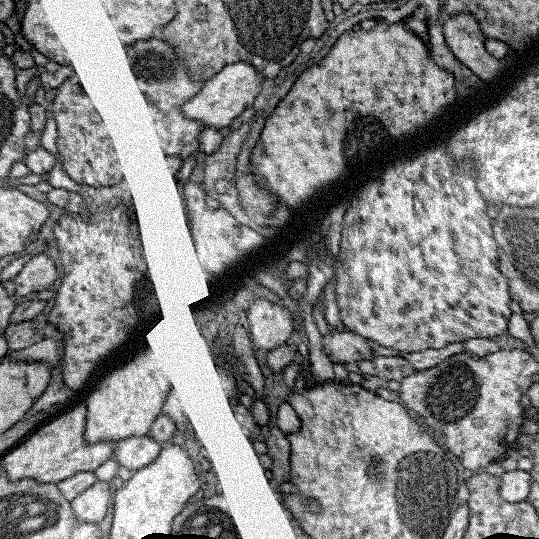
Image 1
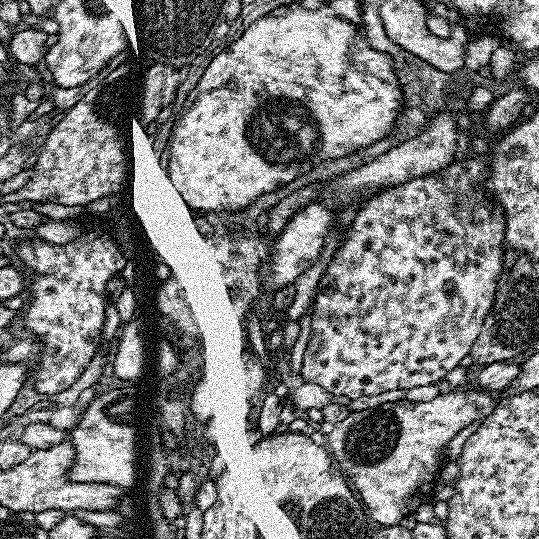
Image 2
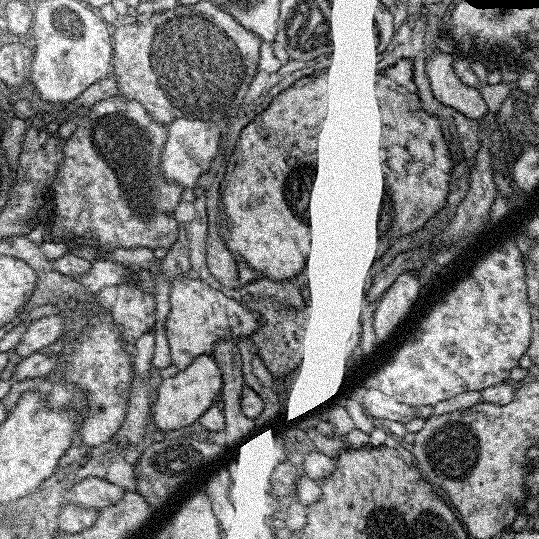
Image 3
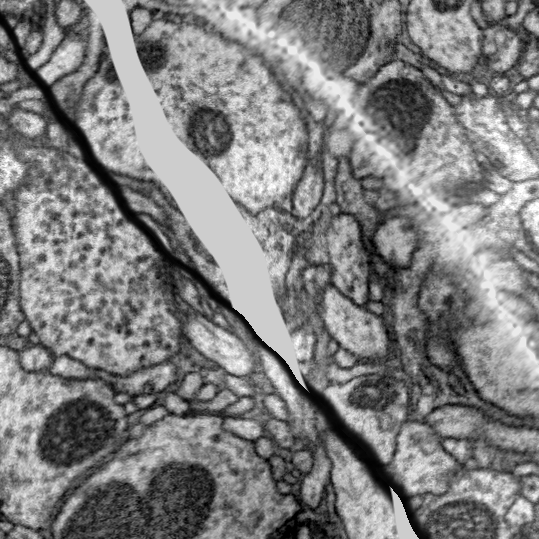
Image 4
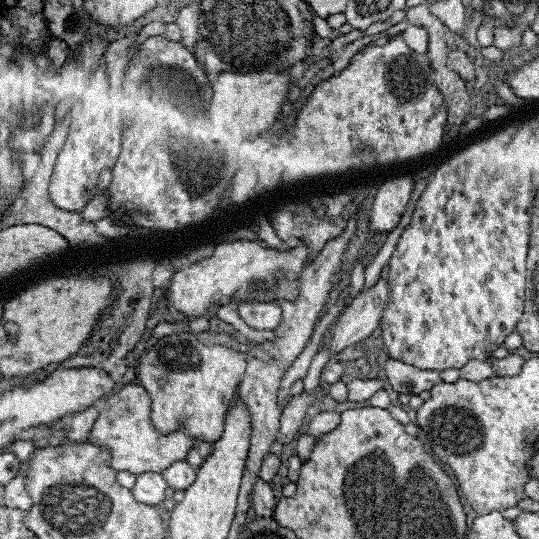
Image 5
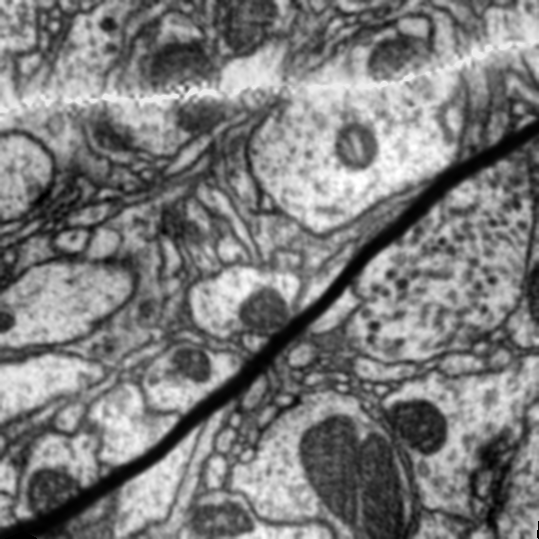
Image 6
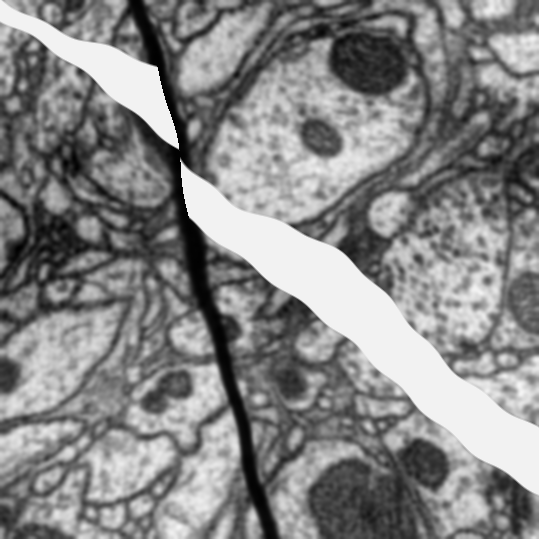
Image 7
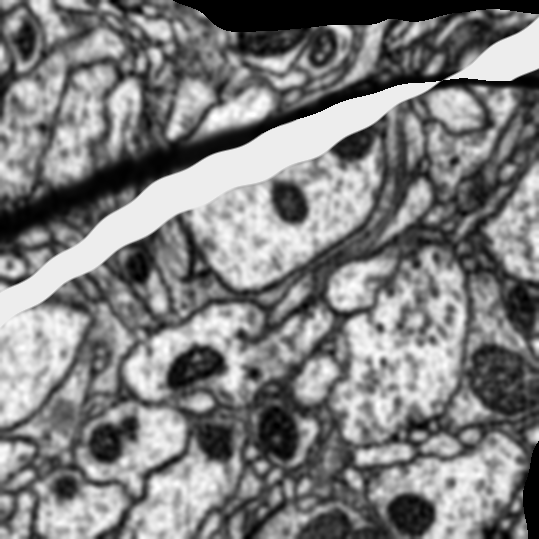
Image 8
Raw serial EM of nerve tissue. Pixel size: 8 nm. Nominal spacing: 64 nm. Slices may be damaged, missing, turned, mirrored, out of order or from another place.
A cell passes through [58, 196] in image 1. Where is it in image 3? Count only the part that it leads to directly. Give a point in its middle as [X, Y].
[71, 265]

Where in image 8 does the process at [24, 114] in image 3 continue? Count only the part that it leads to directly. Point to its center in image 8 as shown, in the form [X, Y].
[1, 59]

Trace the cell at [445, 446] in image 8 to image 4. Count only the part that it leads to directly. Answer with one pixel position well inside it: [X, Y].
[63, 366]

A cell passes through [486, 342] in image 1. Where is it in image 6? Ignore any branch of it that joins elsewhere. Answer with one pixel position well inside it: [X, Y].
[499, 359]

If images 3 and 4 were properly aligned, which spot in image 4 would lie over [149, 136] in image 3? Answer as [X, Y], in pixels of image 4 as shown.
[378, 97]

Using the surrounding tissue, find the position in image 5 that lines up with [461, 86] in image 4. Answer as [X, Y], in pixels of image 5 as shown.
[99, 58]

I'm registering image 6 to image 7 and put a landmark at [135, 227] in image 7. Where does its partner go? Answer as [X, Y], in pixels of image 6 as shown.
[147, 174]

